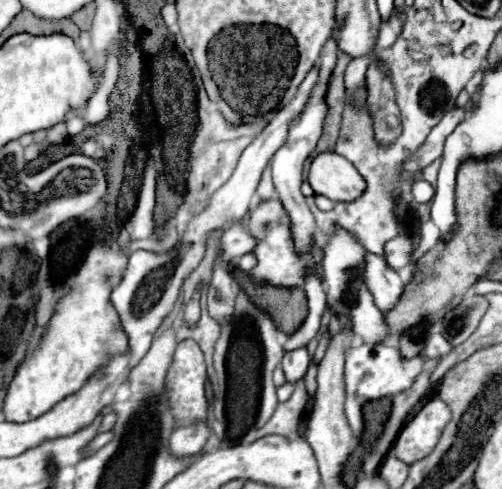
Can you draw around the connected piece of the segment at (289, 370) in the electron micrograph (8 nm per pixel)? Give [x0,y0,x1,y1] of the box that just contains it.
[282,347,310,383]

